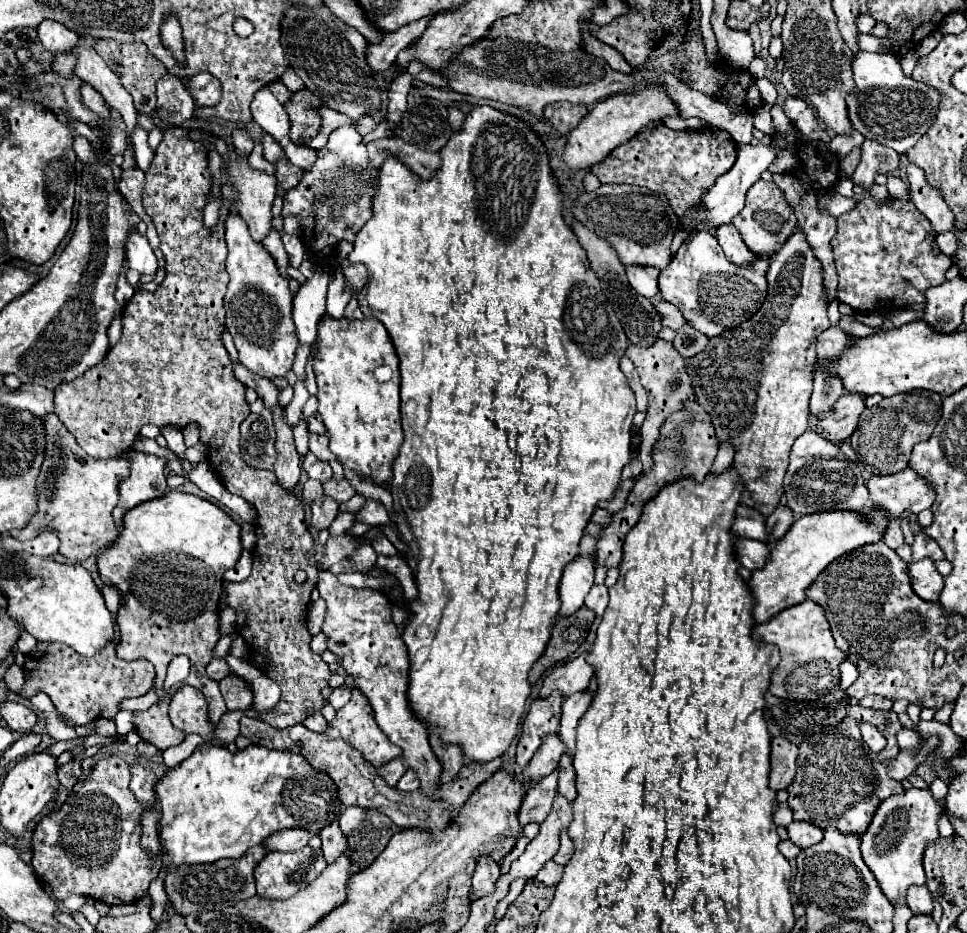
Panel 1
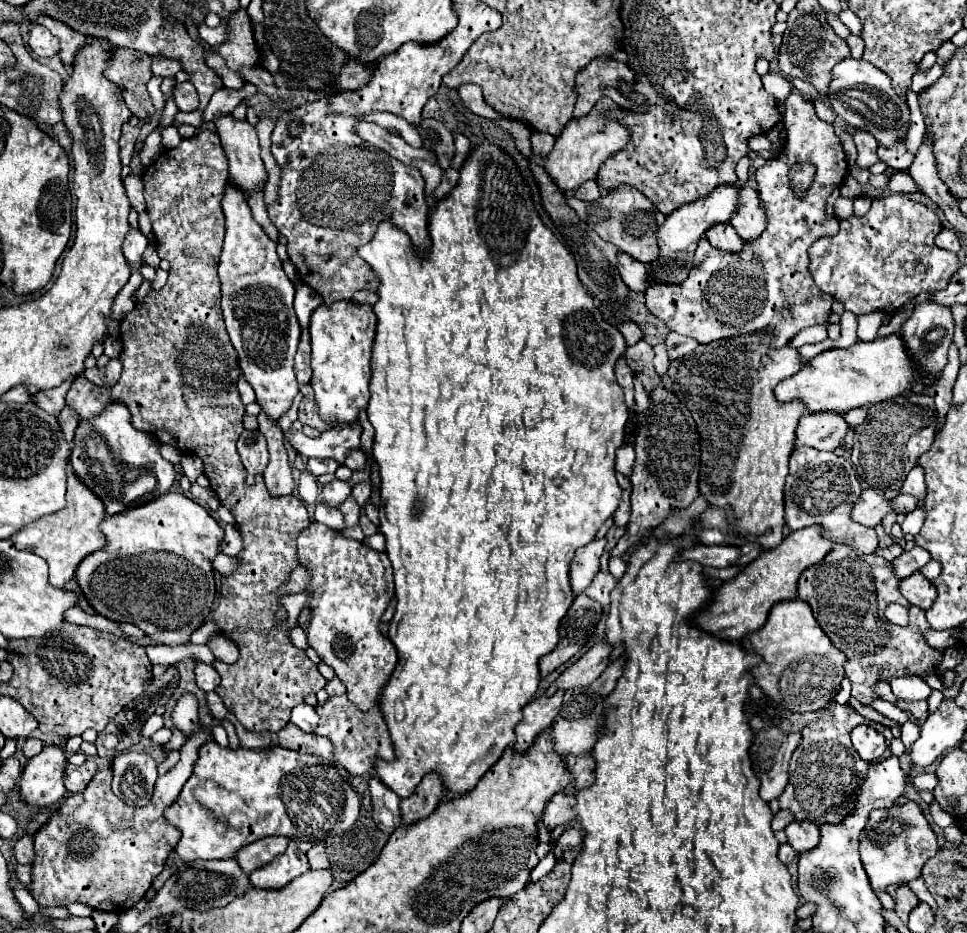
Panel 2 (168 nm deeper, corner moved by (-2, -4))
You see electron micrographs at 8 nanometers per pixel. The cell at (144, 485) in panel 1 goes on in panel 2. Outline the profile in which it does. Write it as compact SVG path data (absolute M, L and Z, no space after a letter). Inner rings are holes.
M112 400L112 404L108 408L104 408L104 414L92 416L92 420L80 420L80 424L74 432L74 448L72 448L72 456L70 456L70 466L72 466L74 474L80 480L84 480L84 484L88 484L88 488L92 488L92 492L96 492L96 496L100 496L108 516L118 514L132 506L140 506L148 500L154 500L156 496L166 494L176 480L174 466L160 456L158 440L132 426L130 412L120 400ZM126 464L132 466L130 472L126 472L126 468L124 468ZM144 474L156 476L156 488L152 492L136 498L134 502L124 502L122 484L130 482L128 478L140 478Z

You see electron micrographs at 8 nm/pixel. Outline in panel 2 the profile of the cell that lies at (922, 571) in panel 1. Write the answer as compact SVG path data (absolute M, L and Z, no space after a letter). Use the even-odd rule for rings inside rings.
M914 572L912 576L904 578L900 582L900 594L914 606L928 610L936 600L936 588L930 580L926 580L920 572Z

